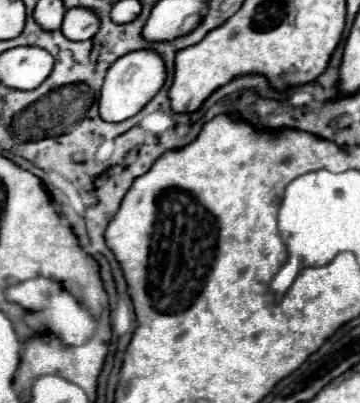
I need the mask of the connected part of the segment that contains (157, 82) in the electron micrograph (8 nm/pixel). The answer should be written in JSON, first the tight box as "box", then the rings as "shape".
{"box":[99,50,165,122],"shape":[[[151,50],[131,52],[121,56],[109,70],[99,96],[99,116],[107,122],[123,122],[135,116],[163,86],[165,82],[165,64],[159,54]]]}

